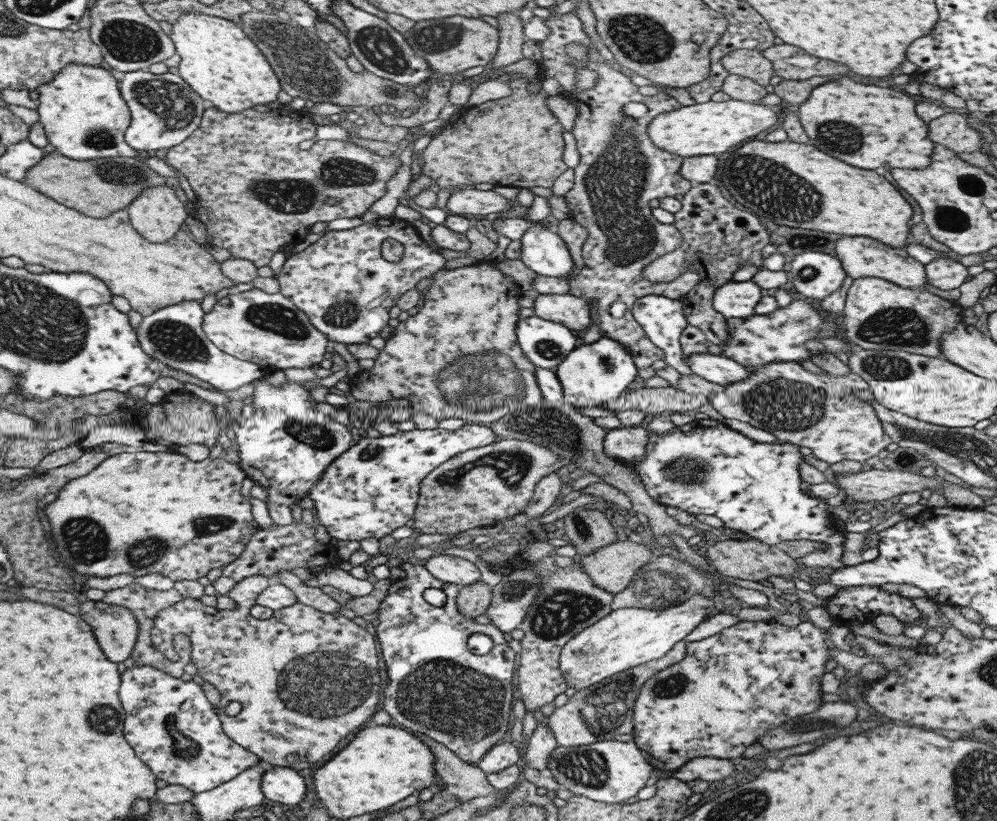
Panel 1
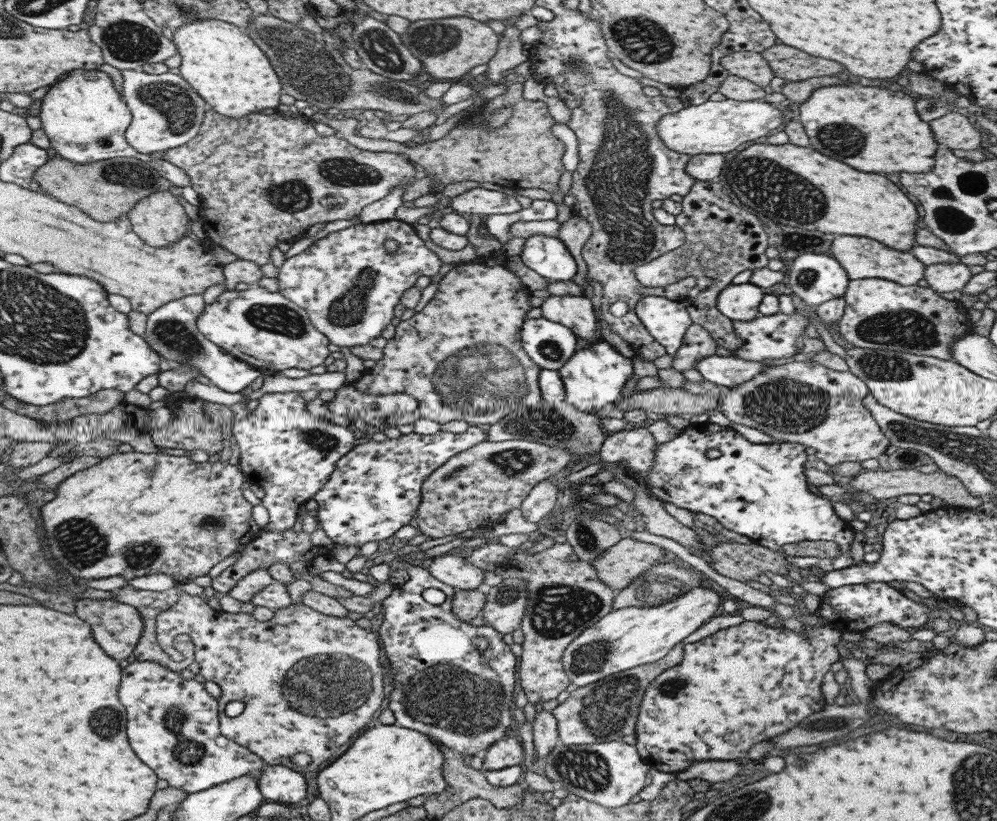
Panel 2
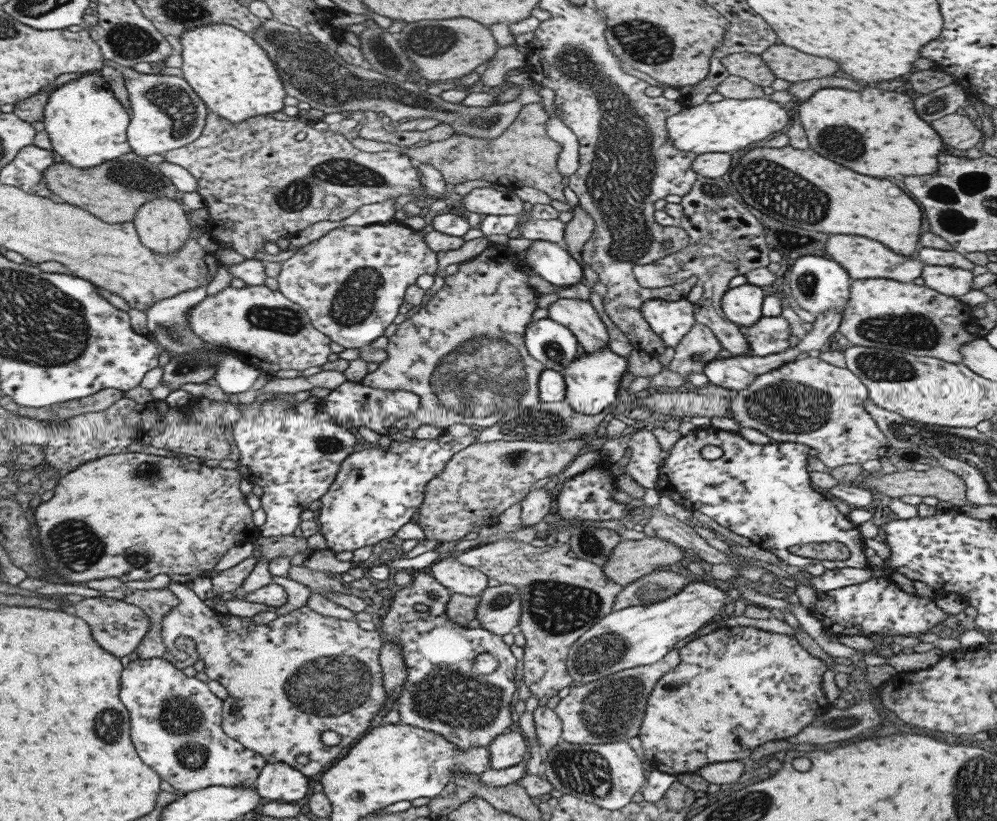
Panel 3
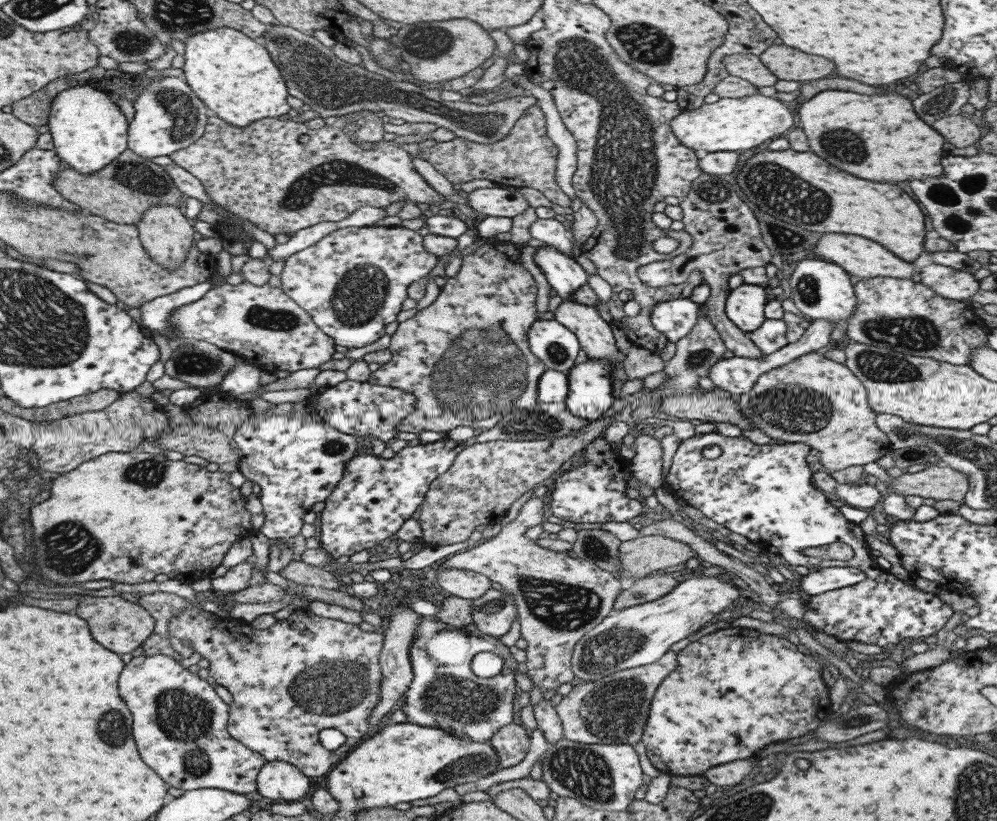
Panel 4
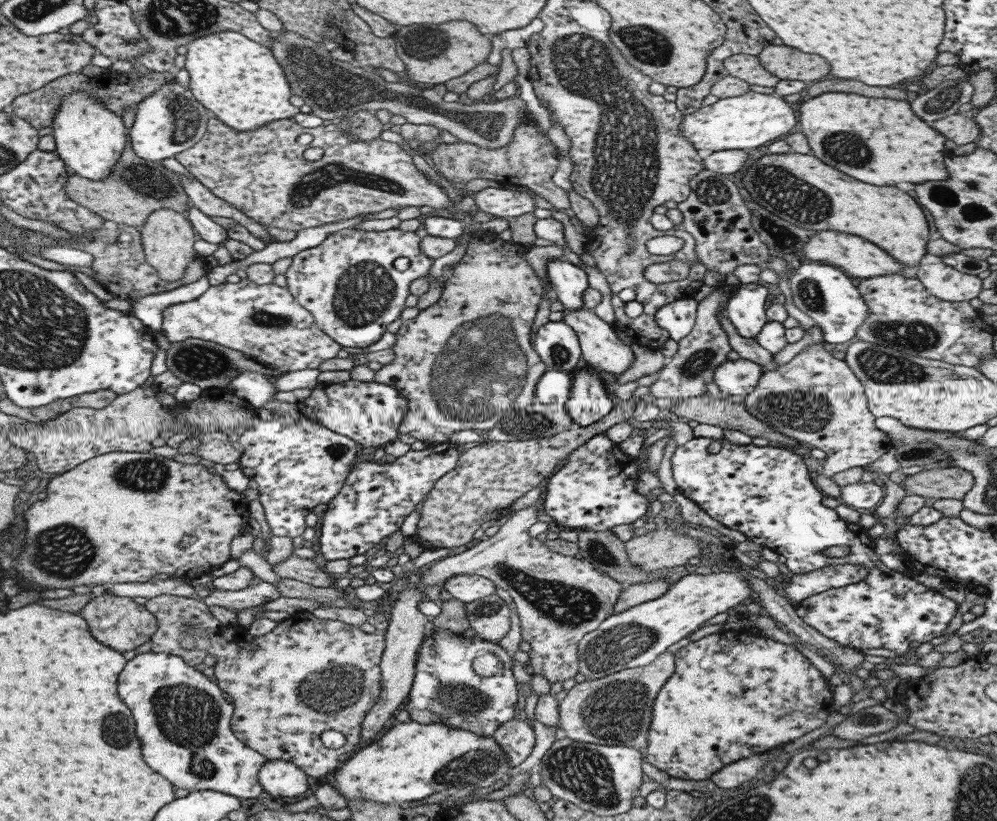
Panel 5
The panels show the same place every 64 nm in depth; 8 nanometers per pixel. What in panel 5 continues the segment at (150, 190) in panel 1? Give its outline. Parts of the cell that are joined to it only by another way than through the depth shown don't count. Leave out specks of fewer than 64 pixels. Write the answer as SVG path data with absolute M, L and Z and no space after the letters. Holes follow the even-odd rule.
M171 209L152 210L139 228L142 251L147 264L152 266L164 281L173 282L183 276L187 265L195 259L194 242L198 239L185 214Z

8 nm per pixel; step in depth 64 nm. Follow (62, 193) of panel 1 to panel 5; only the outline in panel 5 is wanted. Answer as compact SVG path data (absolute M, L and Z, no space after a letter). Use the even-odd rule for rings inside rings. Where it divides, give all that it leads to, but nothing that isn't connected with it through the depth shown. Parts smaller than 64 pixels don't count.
M130 106L123 108L121 121L125 128L125 148L110 168L110 173L101 180L89 180L69 172L62 189L69 200L87 208L104 220L139 229L152 210L171 209L179 214L186 214L191 204L178 182L177 174L169 169L165 170L159 162L139 158L132 151L128 132L133 126L135 112L136 109Z

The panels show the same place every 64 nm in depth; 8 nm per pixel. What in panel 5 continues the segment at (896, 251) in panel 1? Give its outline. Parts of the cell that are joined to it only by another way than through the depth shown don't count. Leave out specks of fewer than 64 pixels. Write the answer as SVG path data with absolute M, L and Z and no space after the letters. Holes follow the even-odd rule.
M814 232L814 235L803 246L802 253L809 261L827 263L840 268L855 281L898 274L899 270L903 268L903 265L900 262L895 262L889 254L883 254L881 247L875 246L863 238L857 238L851 234L839 234L839 232Z

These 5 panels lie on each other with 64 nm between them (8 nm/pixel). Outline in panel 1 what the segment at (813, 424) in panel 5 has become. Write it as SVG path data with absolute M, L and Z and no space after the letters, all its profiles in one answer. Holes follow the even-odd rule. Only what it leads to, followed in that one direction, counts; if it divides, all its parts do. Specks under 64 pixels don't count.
M774 361L757 367L747 378L725 386L723 392L708 395L710 406L723 419L729 418L746 422L755 428L770 432L777 442L811 449L811 456L836 467L842 461L855 461L862 464L867 458L875 456L885 449L892 440L885 434L871 406L852 394L851 386L867 388L865 382L849 382L843 378L833 378L822 372L821 376L803 370L801 362Z

